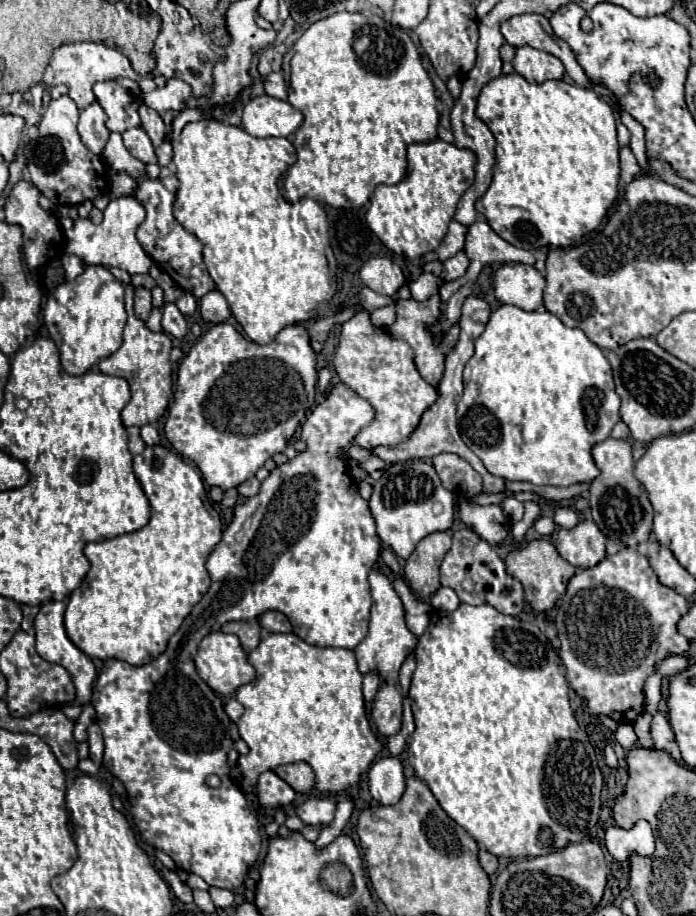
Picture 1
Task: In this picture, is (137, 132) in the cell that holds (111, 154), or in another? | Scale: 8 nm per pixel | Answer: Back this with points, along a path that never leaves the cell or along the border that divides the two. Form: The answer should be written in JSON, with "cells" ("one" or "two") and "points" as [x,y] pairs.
{"cells":"two","points":[[122,134],[126,149],[138,161],[146,164]]}

